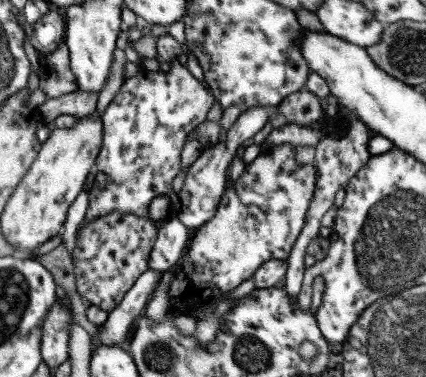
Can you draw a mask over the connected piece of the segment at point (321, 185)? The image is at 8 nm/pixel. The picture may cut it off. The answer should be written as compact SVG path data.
M345 108L343 111L347 113L347 119L351 121L351 131L349 131L349 135L345 135L345 137L341 137L341 139L335 139L335 137L322 137L320 142L315 146L316 154L313 164L317 169L316 189L314 190L309 209L304 217L306 219L305 225L299 237L295 240L289 257L286 259L288 270L286 271L286 280L283 288L286 289L286 292L291 297L297 297L299 294L303 279L303 271L307 268L304 264L305 256L308 254L306 252L307 246L314 237L320 235L321 219L333 205L335 193L337 193L339 189L347 189L351 177L355 177L355 175L363 169L367 161L370 160L370 157L373 156L369 153L369 150L367 150L367 144L375 133L370 130L370 127L367 127L363 122L359 121L359 118L357 118L351 110Z

